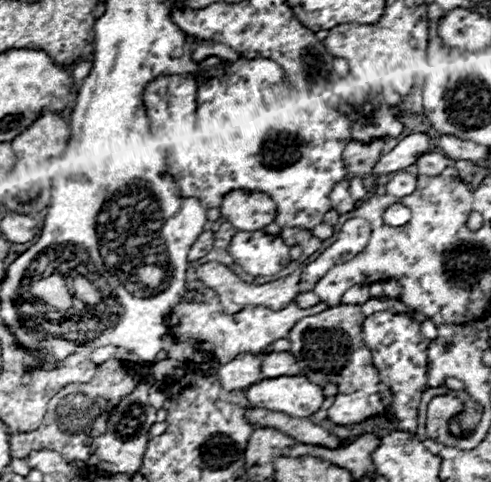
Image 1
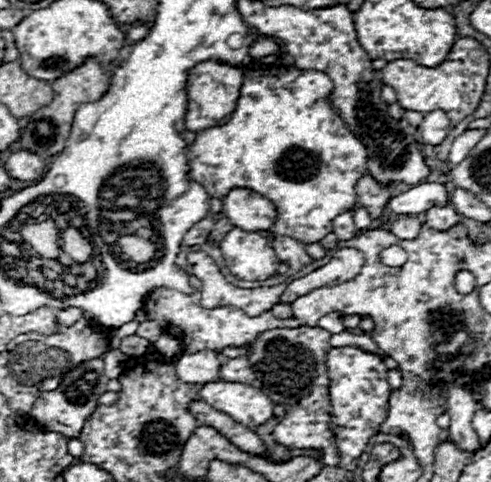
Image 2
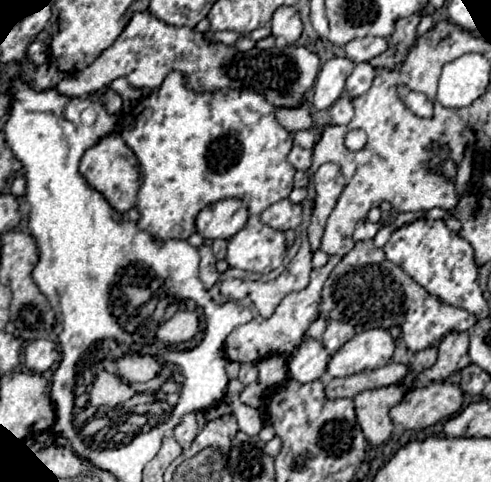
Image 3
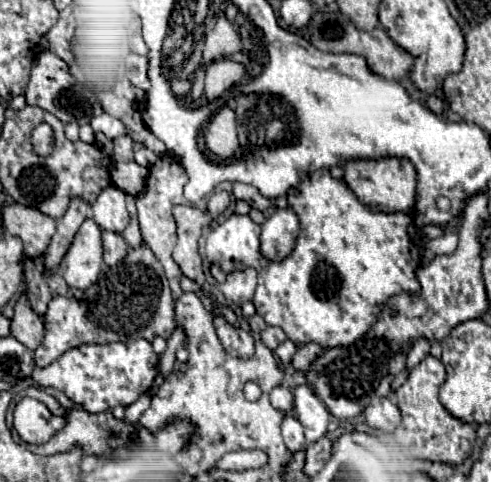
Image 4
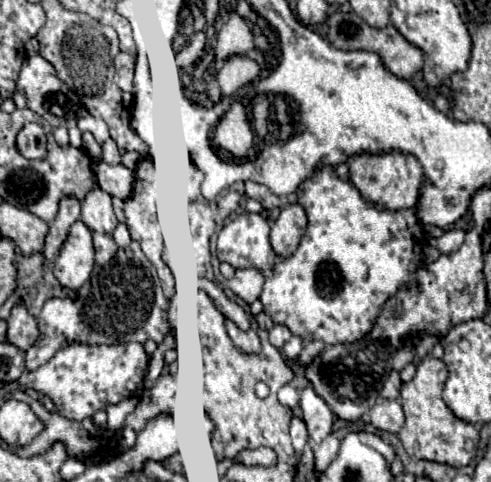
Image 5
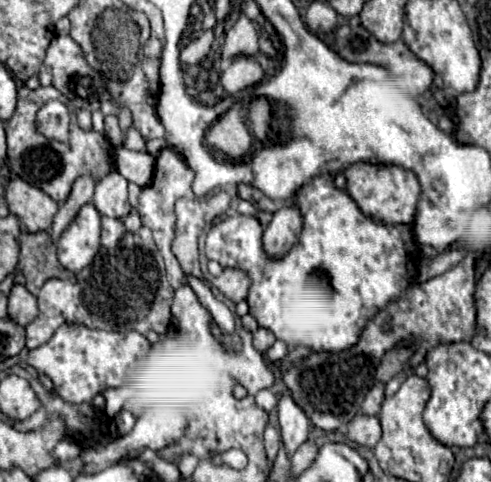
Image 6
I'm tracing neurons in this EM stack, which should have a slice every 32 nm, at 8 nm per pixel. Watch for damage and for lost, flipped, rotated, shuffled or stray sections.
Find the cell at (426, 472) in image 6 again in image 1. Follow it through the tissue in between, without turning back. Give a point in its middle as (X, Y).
(401, 37)

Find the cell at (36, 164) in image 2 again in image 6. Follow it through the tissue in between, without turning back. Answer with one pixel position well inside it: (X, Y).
(322, 18)

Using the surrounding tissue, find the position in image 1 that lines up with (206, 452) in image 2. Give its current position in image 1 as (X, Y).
(269, 453)

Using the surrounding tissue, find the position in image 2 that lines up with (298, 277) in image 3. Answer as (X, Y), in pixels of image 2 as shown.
(253, 304)

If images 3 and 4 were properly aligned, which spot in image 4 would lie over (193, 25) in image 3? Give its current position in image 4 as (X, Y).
(443, 342)

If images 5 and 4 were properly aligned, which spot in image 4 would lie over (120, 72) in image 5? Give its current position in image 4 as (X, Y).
(131, 70)

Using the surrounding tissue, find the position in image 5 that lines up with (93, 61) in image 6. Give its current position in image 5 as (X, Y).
(65, 79)

